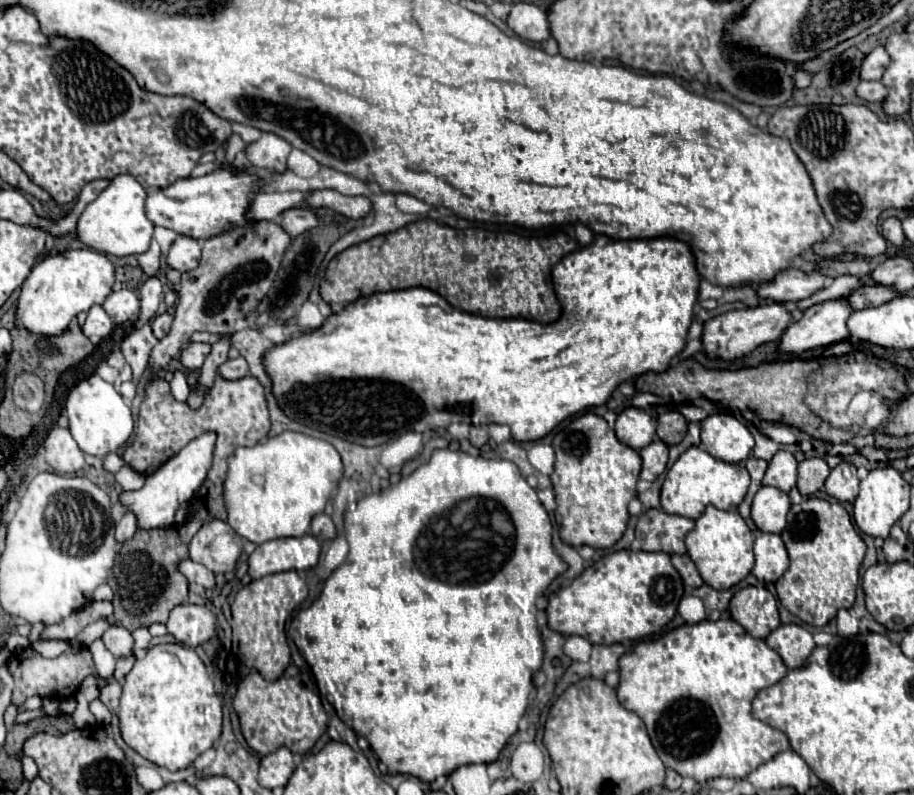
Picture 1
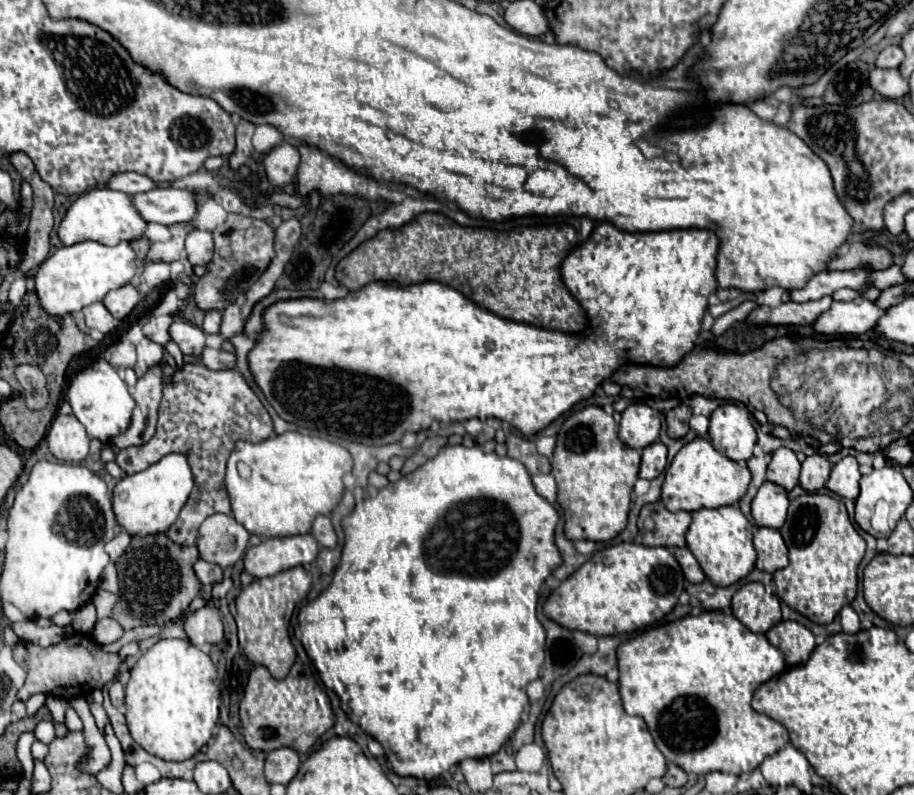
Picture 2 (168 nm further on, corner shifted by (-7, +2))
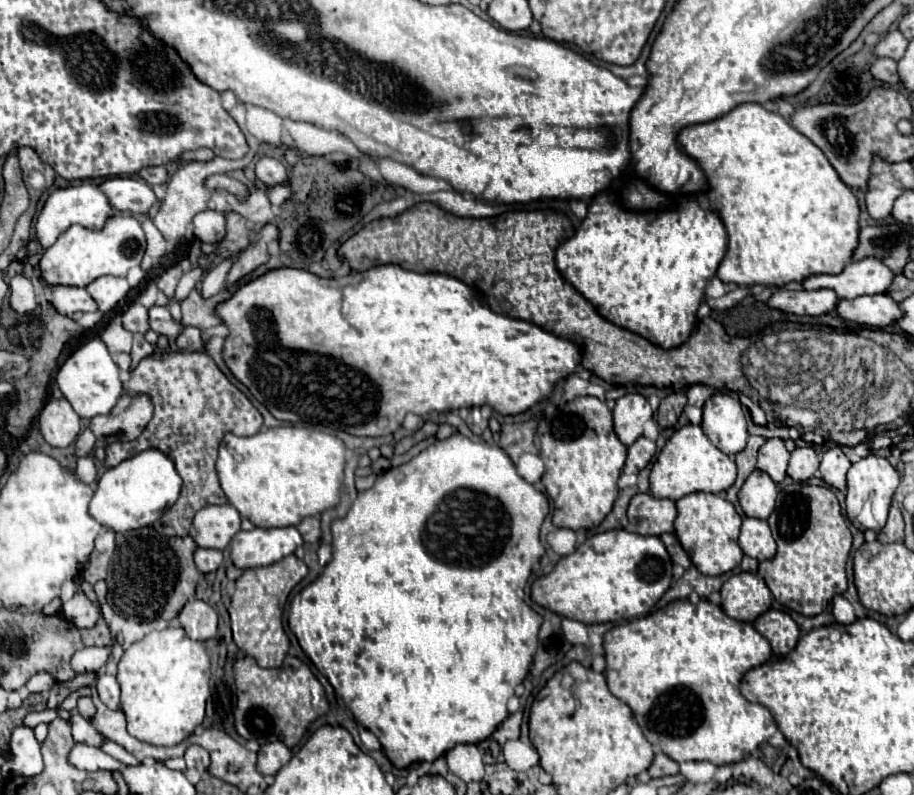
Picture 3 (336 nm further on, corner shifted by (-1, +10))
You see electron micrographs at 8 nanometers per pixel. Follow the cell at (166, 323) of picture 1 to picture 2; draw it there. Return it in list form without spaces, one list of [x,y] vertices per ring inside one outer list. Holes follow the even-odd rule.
[[[152,315],[144,321],[142,325],[142,333],[152,339],[154,343],[158,345],[164,345],[166,341],[170,341],[168,337],[168,325],[172,323],[172,317],[170,315]]]

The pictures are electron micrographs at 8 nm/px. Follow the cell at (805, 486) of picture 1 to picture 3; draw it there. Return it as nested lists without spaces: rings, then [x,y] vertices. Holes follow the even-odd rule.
[[[798,447],[792,451],[788,475],[794,481],[808,481],[818,471],[818,465],[820,465],[820,459],[812,447],[802,447],[802,449]]]

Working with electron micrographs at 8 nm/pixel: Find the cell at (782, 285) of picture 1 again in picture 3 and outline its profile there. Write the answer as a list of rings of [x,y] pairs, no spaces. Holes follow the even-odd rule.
[[[866,257],[862,261],[848,263],[838,275],[812,275],[802,284],[841,284],[855,290],[886,290],[892,283],[894,273],[882,265],[876,257]]]

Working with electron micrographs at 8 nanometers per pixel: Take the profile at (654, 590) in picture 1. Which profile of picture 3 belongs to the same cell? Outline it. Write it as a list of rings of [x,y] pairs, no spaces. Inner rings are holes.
[[[624,529],[598,533],[588,537],[574,553],[562,557],[550,575],[544,575],[532,583],[532,601],[558,613],[570,617],[574,621],[582,621],[586,625],[594,623],[612,623],[620,619],[632,619],[646,615],[658,599],[668,591],[672,583],[672,559],[662,545],[660,537],[654,535],[636,535]]]

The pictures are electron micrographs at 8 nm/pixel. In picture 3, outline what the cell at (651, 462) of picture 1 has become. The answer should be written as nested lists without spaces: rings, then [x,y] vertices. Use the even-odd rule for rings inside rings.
[[[638,437],[638,441],[634,441],[628,447],[628,459],[624,465],[624,473],[640,473],[652,461],[654,453],[656,453],[656,443],[646,437]]]

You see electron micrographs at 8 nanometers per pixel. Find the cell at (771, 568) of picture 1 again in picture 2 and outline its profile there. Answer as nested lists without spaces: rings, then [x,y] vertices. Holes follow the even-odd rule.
[[[760,527],[754,533],[754,549],[758,553],[758,569],[774,573],[776,569],[784,569],[788,565],[788,549],[782,541],[782,535],[776,529]]]

